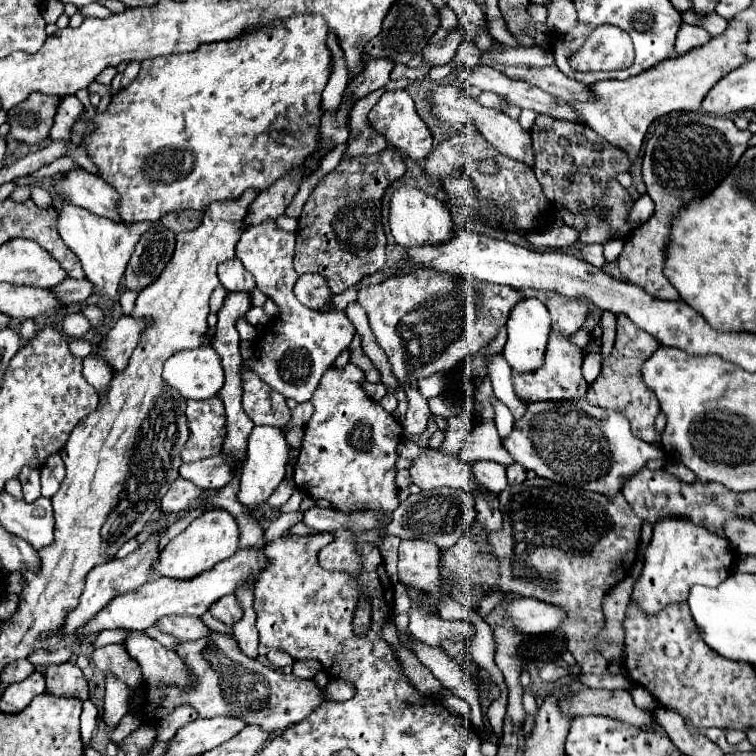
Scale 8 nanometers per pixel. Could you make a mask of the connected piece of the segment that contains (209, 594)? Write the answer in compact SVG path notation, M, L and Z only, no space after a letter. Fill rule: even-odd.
M243 549L237 551L233 557L217 563L213 571L205 571L193 579L165 579L165 577L153 577L145 583L145 587L139 587L137 591L129 591L123 595L117 595L109 607L99 611L87 625L83 625L77 635L85 637L91 633L101 633L105 629L125 629L125 631L143 631L151 627L159 617L165 615L195 615L201 617L211 603L221 599L223 595L229 595L235 591L235 587L243 581L255 583L257 575L265 567L265 553L263 549ZM195 611L195 613L189 613Z

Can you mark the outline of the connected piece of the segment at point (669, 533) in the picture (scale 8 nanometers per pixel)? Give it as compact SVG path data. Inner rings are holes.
M663 517L653 527L653 539L651 539L651 543L647 547L647 553L645 553L645 567L639 575L639 581L635 583L635 591L633 591L631 599L637 601L647 613L655 613L655 611L661 611L665 605L685 601L687 595L689 595L691 585L701 583L701 585L717 587L723 579L727 579L731 575L731 571L733 571L733 551L729 549L727 539L719 537L717 533L709 531L703 525L691 523L689 519Z

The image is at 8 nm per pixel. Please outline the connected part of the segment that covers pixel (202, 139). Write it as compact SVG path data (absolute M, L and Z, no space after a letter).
M291 15L289 19L285 19L285 23L273 23L265 31L253 31L253 35L249 33L235 41L203 43L201 47L189 53L169 55L161 59L147 59L145 63L141 63L141 71L133 79L133 83L113 95L107 111L91 119L95 129L81 139L81 145L85 147L87 157L97 165L101 179L107 181L119 193L121 199L117 203L117 213L121 215L121 219L155 223L169 211L183 211L183 209L205 211L213 201L235 199L249 187L261 191L271 183L275 183L291 167L301 165L317 145L317 129L319 129L319 117L321 117L319 103L331 71L331 55L329 55L329 49L325 47L325 39L327 39L327 23L319 15Z

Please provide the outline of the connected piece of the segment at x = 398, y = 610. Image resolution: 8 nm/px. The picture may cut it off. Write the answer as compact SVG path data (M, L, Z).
M394 585L393 604L393 612L395 615L408 612L410 609L410 599L407 597L407 593L403 585Z

